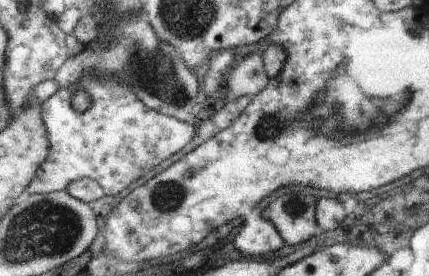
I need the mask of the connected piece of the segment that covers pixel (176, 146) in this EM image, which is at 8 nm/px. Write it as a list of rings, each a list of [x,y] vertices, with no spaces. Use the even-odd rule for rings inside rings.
[[[83,76],[74,86],[58,88],[54,95],[41,103],[41,116],[47,131],[49,152],[34,179],[25,189],[23,197],[65,190],[69,183],[82,178],[94,179],[105,191],[105,195],[117,194],[162,160],[176,152],[186,151],[185,145],[193,138],[196,126],[148,109],[121,80],[114,77],[102,79],[100,82],[92,76]],[[80,89],[88,92],[93,101],[90,110],[83,113],[76,111],[70,102],[72,95]]]

